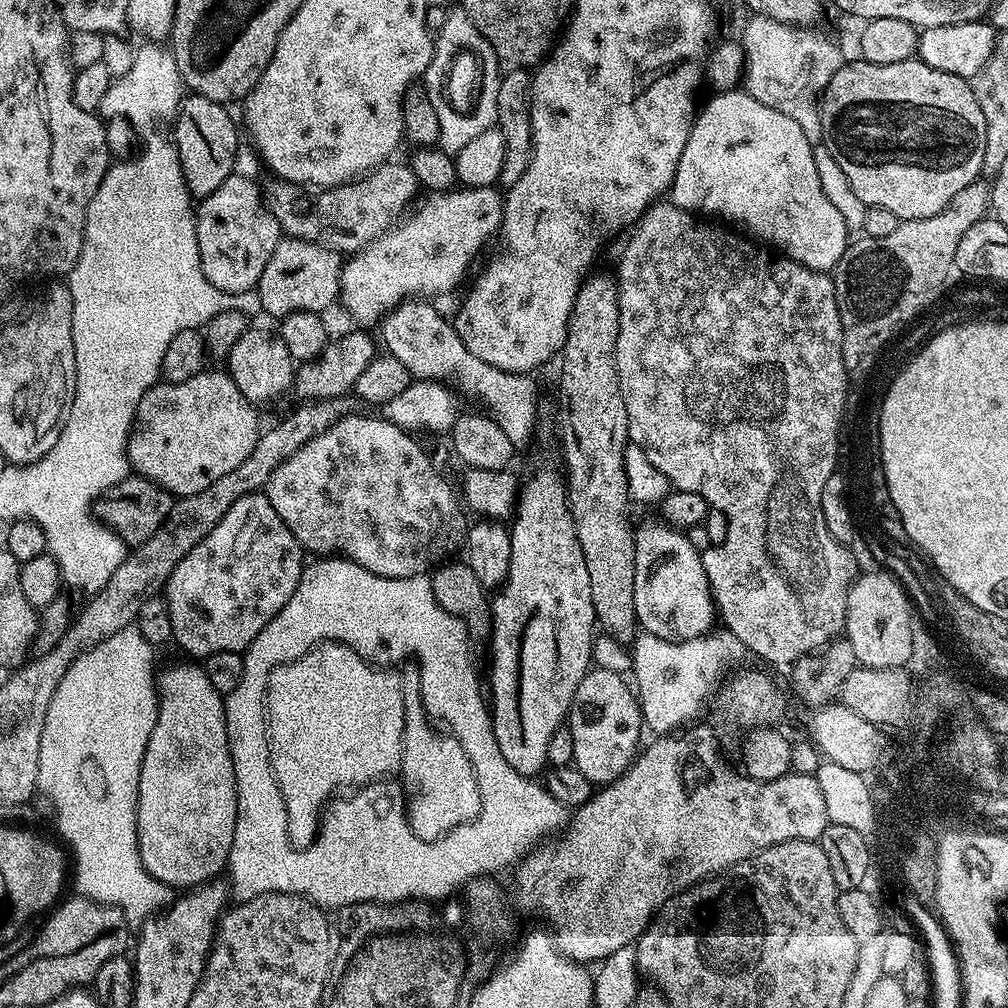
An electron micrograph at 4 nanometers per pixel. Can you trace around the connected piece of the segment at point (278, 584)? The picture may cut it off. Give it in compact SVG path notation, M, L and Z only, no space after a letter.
M263 491L238 498L238 502L222 514L222 522L218 522L218 526L214 526L214 530L210 530L210 534L206 534L206 538L202 538L202 542L198 542L182 562L178 562L162 589L170 610L174 644L189 652L192 658L218 654L218 650L234 650L243 654L250 642L258 638L262 626L266 626L266 622L270 622L286 602L290 602L290 594L294 594L306 567L303 555L302 545L296 541L286 522L278 518L278 510L270 506Z

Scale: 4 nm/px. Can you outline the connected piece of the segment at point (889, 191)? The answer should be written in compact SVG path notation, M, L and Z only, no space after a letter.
M859 58L853 59L853 64L844 62L837 73L830 78L823 97L820 100L822 130L824 131L823 147L834 154L834 162L842 166L842 174L854 186L854 194L862 198L867 207L882 207L896 214L900 220L914 218L930 218L938 214L970 182L974 182L981 175L986 154L986 118L982 118L982 106L978 106L978 98L974 98L971 83L963 76L955 76L946 70L934 70L934 66L926 66L919 58L906 62L890 62L889 64L871 64Z

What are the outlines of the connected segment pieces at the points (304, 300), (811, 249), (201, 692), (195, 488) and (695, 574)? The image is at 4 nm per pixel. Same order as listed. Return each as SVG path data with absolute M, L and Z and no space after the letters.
M282 238L278 246L274 246L274 254L270 254L270 262L266 262L266 270L262 270L262 278L254 289L260 295L261 313L275 318L295 312L320 314L323 308L330 307L332 303L335 305L340 295L342 260L331 251L335 252L323 243Z
M745 90L721 92L713 95L713 97L713 100L710 101L705 108L703 105L696 113L695 121L690 130L690 138L682 150L682 158L676 167L676 177L672 180L670 189L671 203L677 204L682 210L693 214L703 214L708 218L721 216L722 219L729 220L732 224L741 224L741 226L745 228L743 231L747 233L749 237L771 246L777 253L783 254L787 259L798 262L807 268L812 268L816 272L831 273L849 246L850 229L848 223L842 218L842 214L838 212L837 207L830 202L830 198L826 198L826 194L822 194L822 182L818 182L818 169L814 166L813 146L806 140L806 135L802 134L801 126L798 126L798 123L785 116L785 114L780 114L777 110L771 109L768 106L764 106L762 102L756 101L755 98Z
M188 662L192 664L172 664L164 673L162 671L158 676L158 695L159 704L157 706L157 720L154 722L153 732L149 735L149 741L146 744L145 756L141 762L141 776L138 778L138 802L136 808L136 832L137 844L140 851L142 866L147 870L148 875L153 876L158 882L162 882L172 890L187 890L196 887L198 884L204 883L205 880L210 880L221 875L225 871L228 863L228 855L230 854L230 846L234 846L234 826L236 825L236 815L238 814L238 794L236 793L236 779L234 778L234 762L232 761L232 751L228 745L228 735L226 734L226 714L224 713L224 697L221 696L218 690L214 690L214 685L210 683L210 678L206 678L203 667L196 662Z
M205 370L194 378L186 378L186 382L178 382L177 384L157 382L153 388L145 392L136 411L136 421L132 423L132 433L128 435L128 463L139 475L146 477L147 480L152 480L159 488L165 488L167 492L172 493L173 497L198 494L202 490L206 490L206 486L210 486L210 482L218 482L218 478L230 474L230 470L238 470L238 466L242 466L242 462L246 462L246 458L250 458L254 446L260 440L262 431L262 425L260 425L259 418L256 417L256 412L257 409L244 397L242 390L238 390L232 377L224 370L220 370L220 372Z
M648 520L645 524L635 525L636 623L647 635L657 636L670 642L698 638L713 627L712 618L714 620L717 615L711 586L703 569L701 552L690 546L687 535L679 527L657 520Z

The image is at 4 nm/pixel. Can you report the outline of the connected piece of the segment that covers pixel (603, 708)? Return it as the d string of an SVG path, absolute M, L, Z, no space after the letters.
M593 667L584 675L582 682L578 682L578 690L572 699L572 709L568 711L566 726L574 738L575 766L578 770L582 770L582 774L586 774L586 778L594 786L613 784L632 765L638 755L636 743L640 740L640 732L642 733L640 706L633 685L629 681L627 684L624 679L619 672Z

